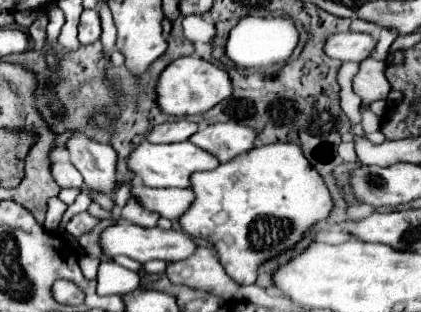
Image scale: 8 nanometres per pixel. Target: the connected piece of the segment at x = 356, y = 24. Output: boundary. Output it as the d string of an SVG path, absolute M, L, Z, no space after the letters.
M355 19L351 25L350 29L354 32L366 32L372 34L374 38L378 39L380 34L380 27L374 23L364 21L362 19Z

